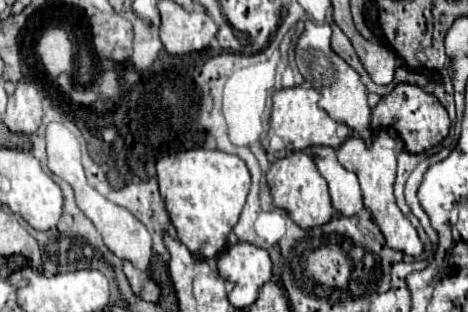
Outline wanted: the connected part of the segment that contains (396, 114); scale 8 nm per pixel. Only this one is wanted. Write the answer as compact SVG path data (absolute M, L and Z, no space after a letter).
M401 83L389 95L385 95L377 103L377 107L373 109L371 129L377 129L379 125L381 127L393 127L399 133L399 137L403 139L405 149L409 153L423 153L423 151L439 145L447 137L451 121L447 117L445 107L433 95L429 95L427 91L423 91L417 85Z

